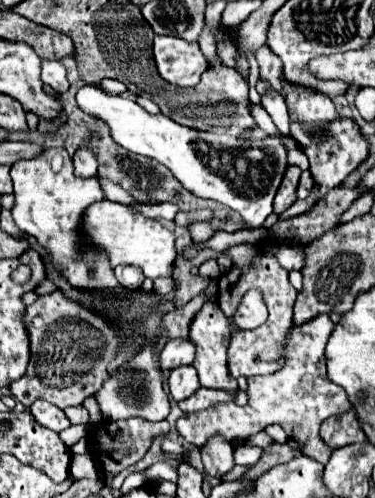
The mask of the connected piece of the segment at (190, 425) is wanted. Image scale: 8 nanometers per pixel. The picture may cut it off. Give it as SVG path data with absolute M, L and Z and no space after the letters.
M320 313L314 319L300 325L294 323L286 337L282 369L272 375L247 378L248 405L238 406L234 401L217 403L212 409L192 415L182 415L176 423L178 433L188 443L200 447L214 433L232 441L234 437L252 437L270 423L280 423L288 433L288 437L298 443L298 449L304 455L324 465L330 457L330 449L324 445L324 439L320 439L320 423L326 417L344 413L352 407L346 399L346 391L340 385L334 385L326 375L324 347L328 335L332 333L332 327L334 323L326 313Z

